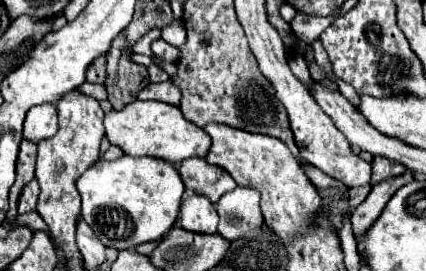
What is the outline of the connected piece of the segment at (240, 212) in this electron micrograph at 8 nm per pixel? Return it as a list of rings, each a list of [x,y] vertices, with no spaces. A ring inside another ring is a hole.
[[[236,187],[234,191],[222,195],[216,203],[220,225],[218,233],[230,241],[242,237],[252,229],[260,229],[264,223],[260,211],[260,191]]]

